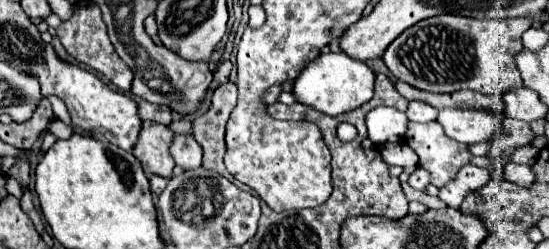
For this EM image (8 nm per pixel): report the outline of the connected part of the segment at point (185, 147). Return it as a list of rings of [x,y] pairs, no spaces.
[[[176,133],[170,143],[170,155],[184,171],[198,169],[202,165],[202,147],[194,133]]]

